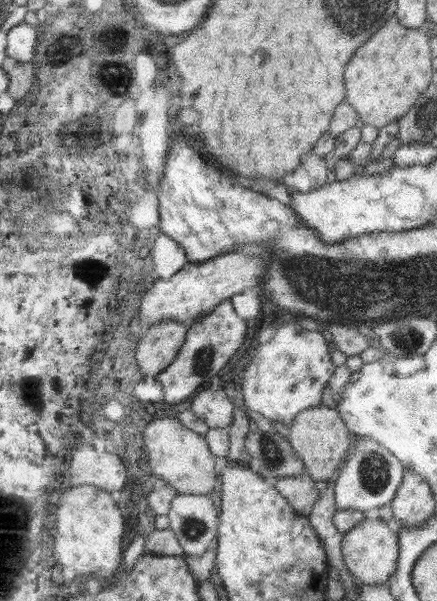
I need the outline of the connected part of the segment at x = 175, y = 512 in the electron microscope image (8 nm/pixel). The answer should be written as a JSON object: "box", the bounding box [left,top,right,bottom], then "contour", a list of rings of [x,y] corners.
{"box":[167,494,218,555],"contour":[[[177,494],[167,516],[186,554],[202,555],[217,537],[218,511],[208,495]]]}

